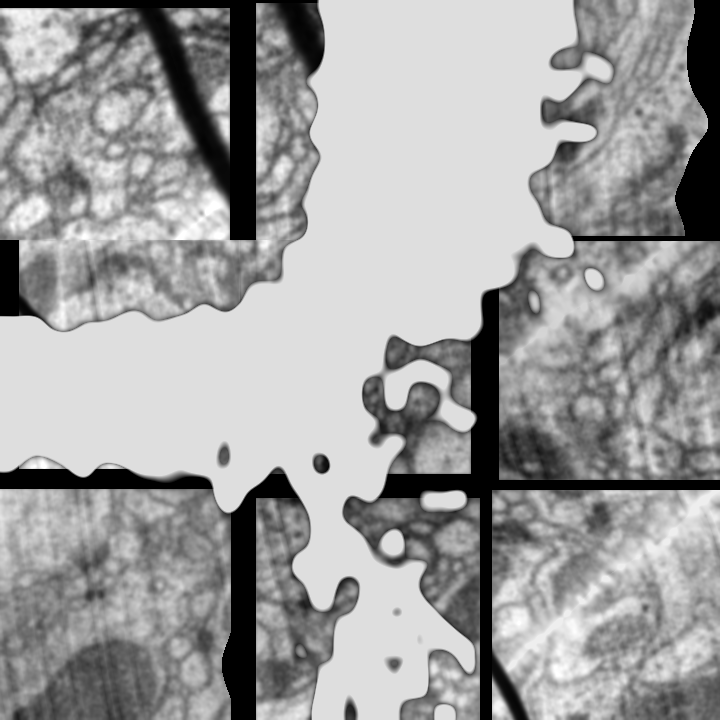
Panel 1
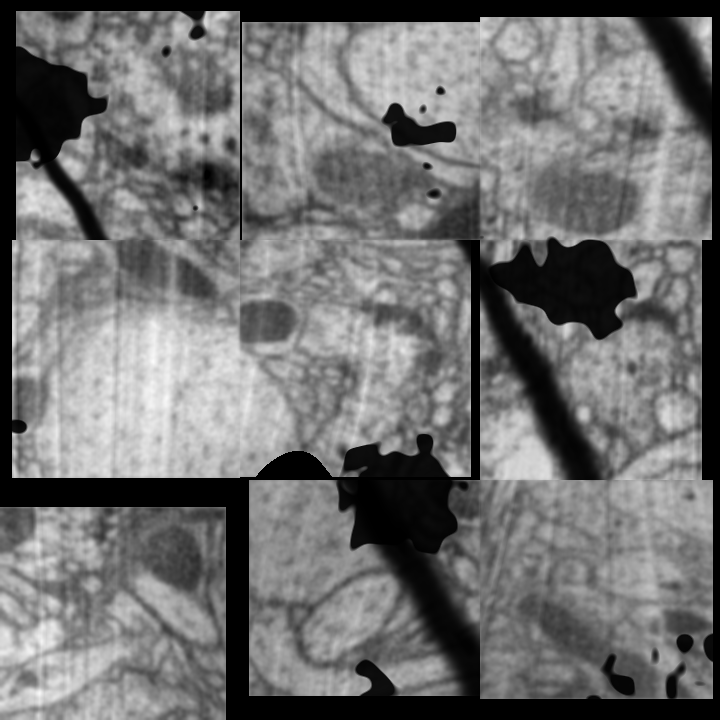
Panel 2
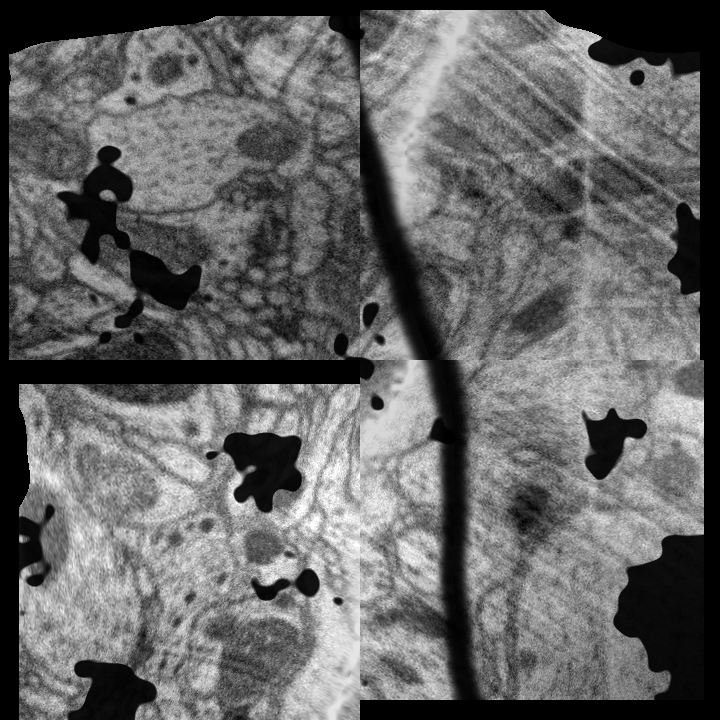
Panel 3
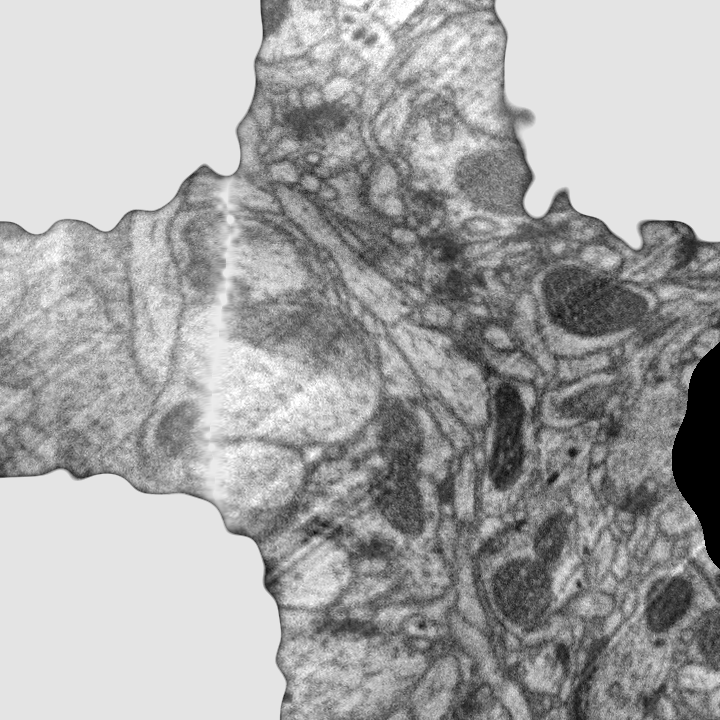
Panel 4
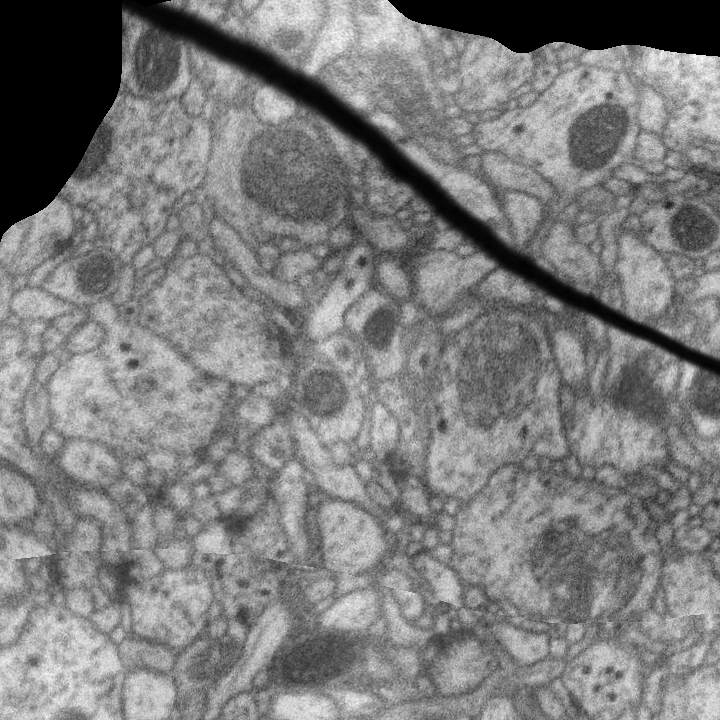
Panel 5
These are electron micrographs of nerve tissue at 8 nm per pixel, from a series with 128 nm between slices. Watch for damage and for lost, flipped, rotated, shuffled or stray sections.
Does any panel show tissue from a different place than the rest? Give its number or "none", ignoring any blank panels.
5

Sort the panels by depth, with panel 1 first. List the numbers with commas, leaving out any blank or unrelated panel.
1, 2, 4, 3

